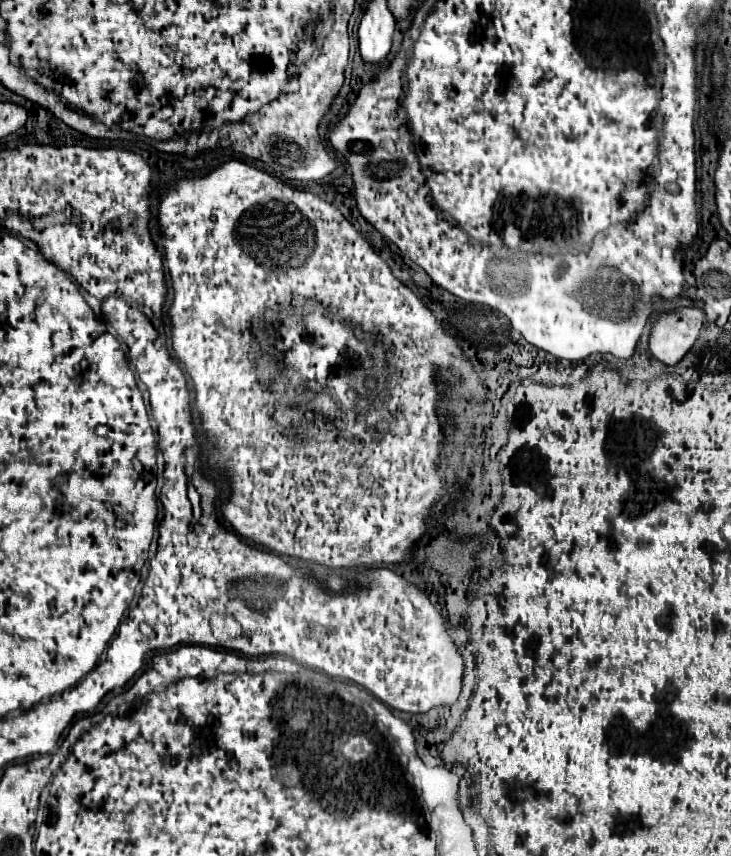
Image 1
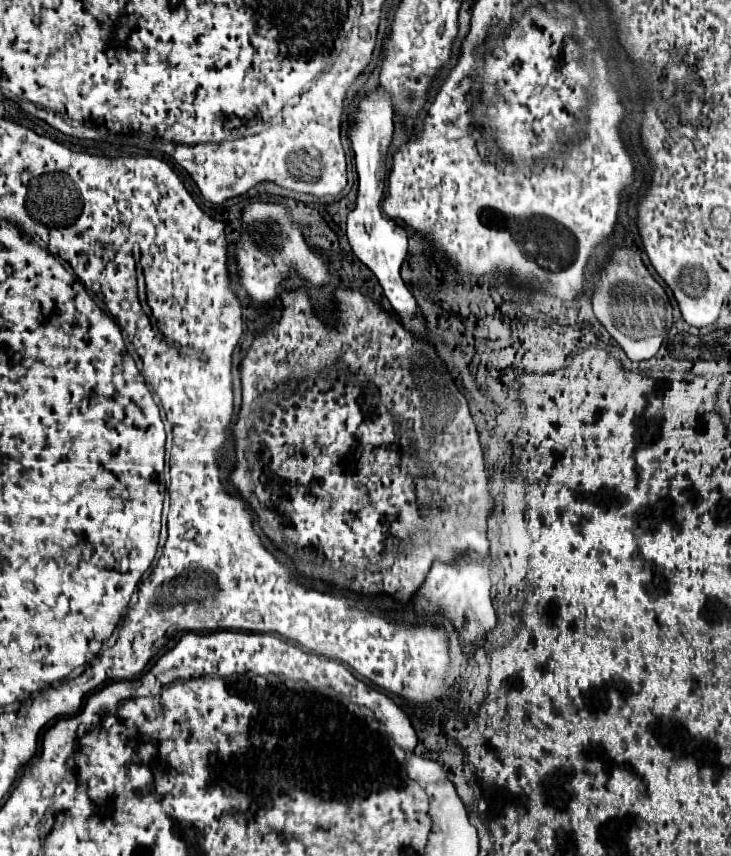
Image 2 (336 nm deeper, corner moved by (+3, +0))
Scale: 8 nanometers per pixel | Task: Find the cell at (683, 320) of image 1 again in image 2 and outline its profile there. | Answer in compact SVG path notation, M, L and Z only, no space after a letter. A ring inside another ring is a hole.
M614 249L592 289L592 307L596 319L618 341L630 361L652 359L658 353L666 331L674 325L674 309L664 287L648 273L640 255L632 249Z

